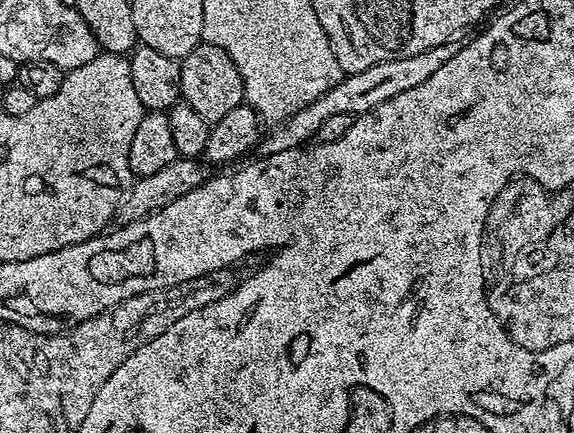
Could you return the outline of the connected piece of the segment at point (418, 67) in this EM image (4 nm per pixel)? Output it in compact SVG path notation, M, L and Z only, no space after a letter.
M452 40L445 44L437 44L437 48L429 48L429 52L417 52L417 56L401 56L401 60L385 60L385 64L373 64L373 68L365 68L365 72L348 74L341 79L336 86L329 88L313 100L313 104L305 104L301 112L293 112L283 122L274 123L271 130L262 135L257 147L260 158L268 158L277 152L289 152L300 149L312 141L318 135L321 124L329 120L329 116L356 116L377 108L377 104L385 104L385 100L393 100L393 96L401 96L401 92L409 92L409 88L417 88L417 84L425 84L433 72L441 69L445 60L453 60L457 56L460 43Z

